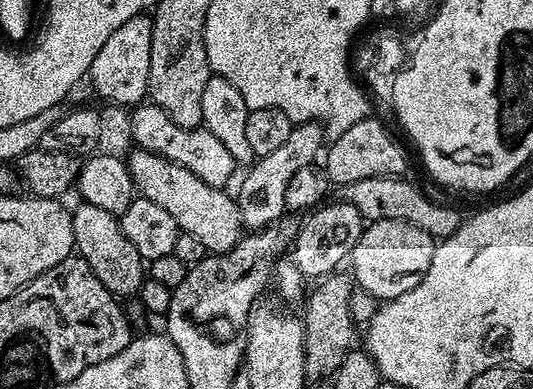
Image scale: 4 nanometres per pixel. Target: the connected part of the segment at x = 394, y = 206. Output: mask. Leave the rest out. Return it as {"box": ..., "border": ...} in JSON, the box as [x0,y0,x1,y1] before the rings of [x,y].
{"box":[342,177,461,241],"border":[[[368,177],[366,181],[353,181],[342,184],[342,202],[353,205],[357,213],[361,213],[364,221],[405,221],[409,225],[417,225],[417,229],[425,229],[431,238],[442,241],[452,235],[459,227],[461,214],[455,207],[446,207],[443,203],[434,203],[419,187],[410,183],[410,178],[396,177]]]}

